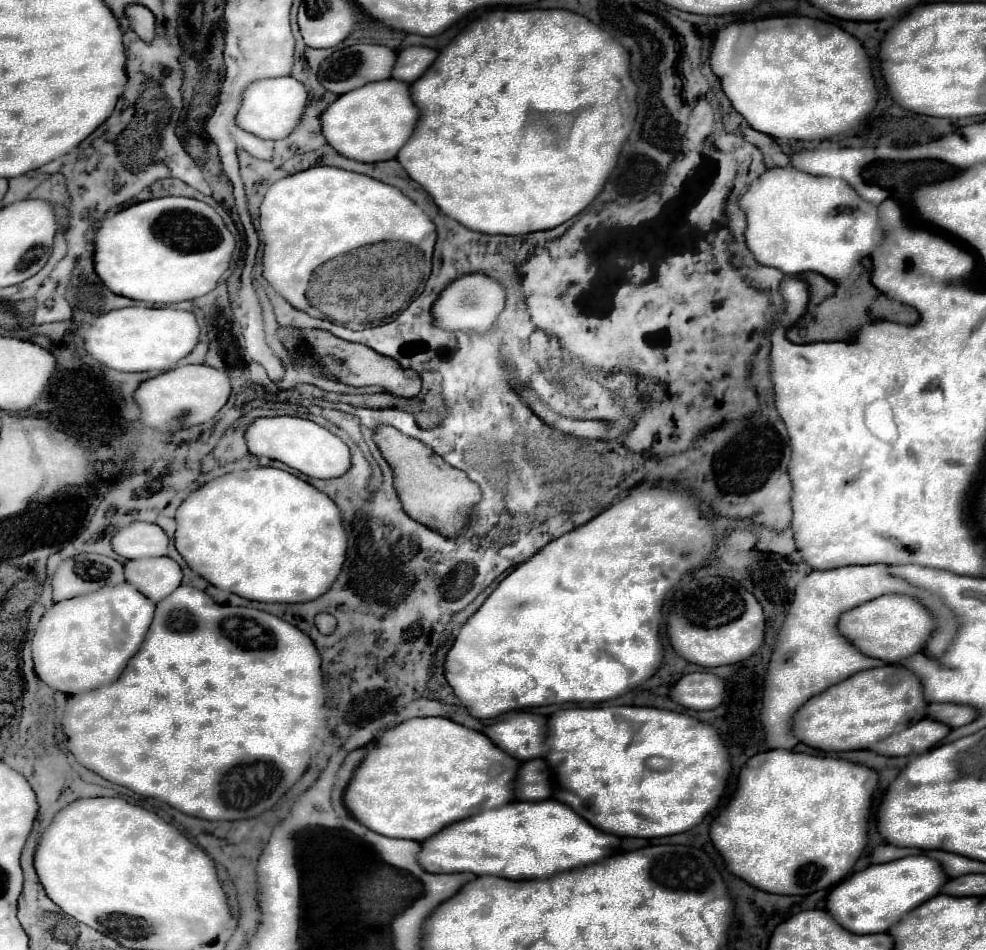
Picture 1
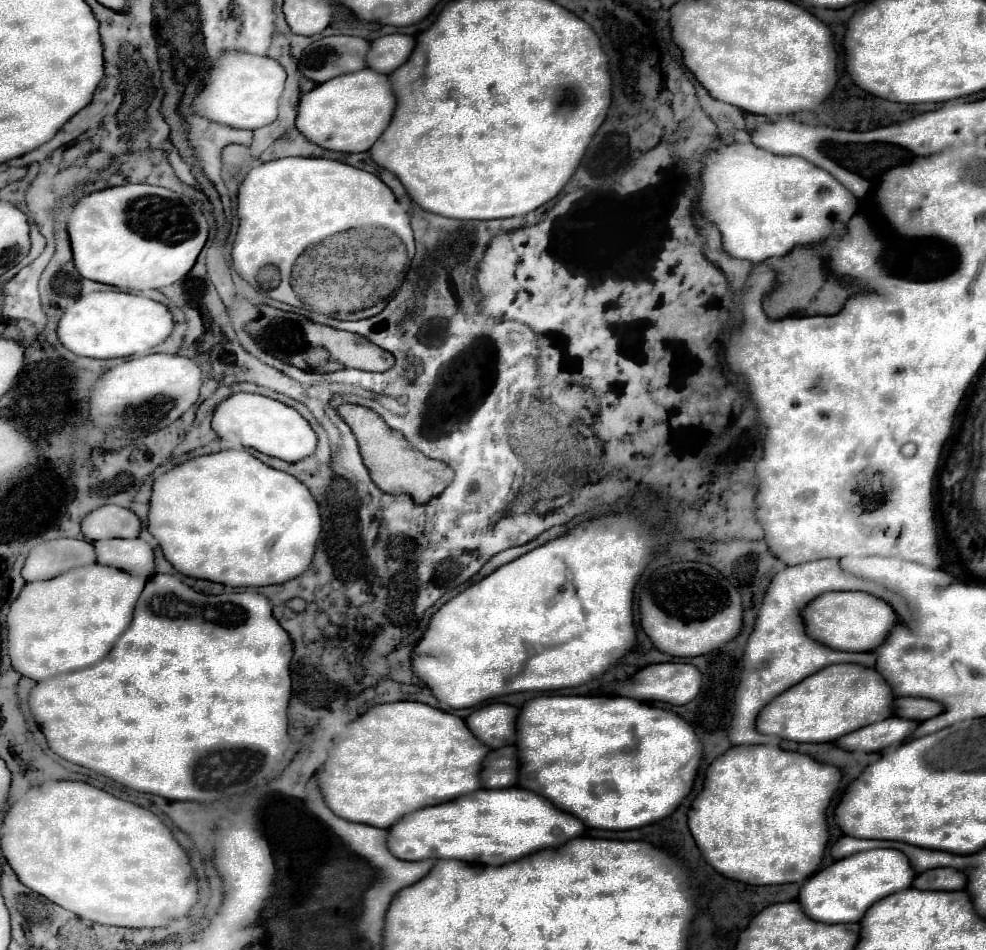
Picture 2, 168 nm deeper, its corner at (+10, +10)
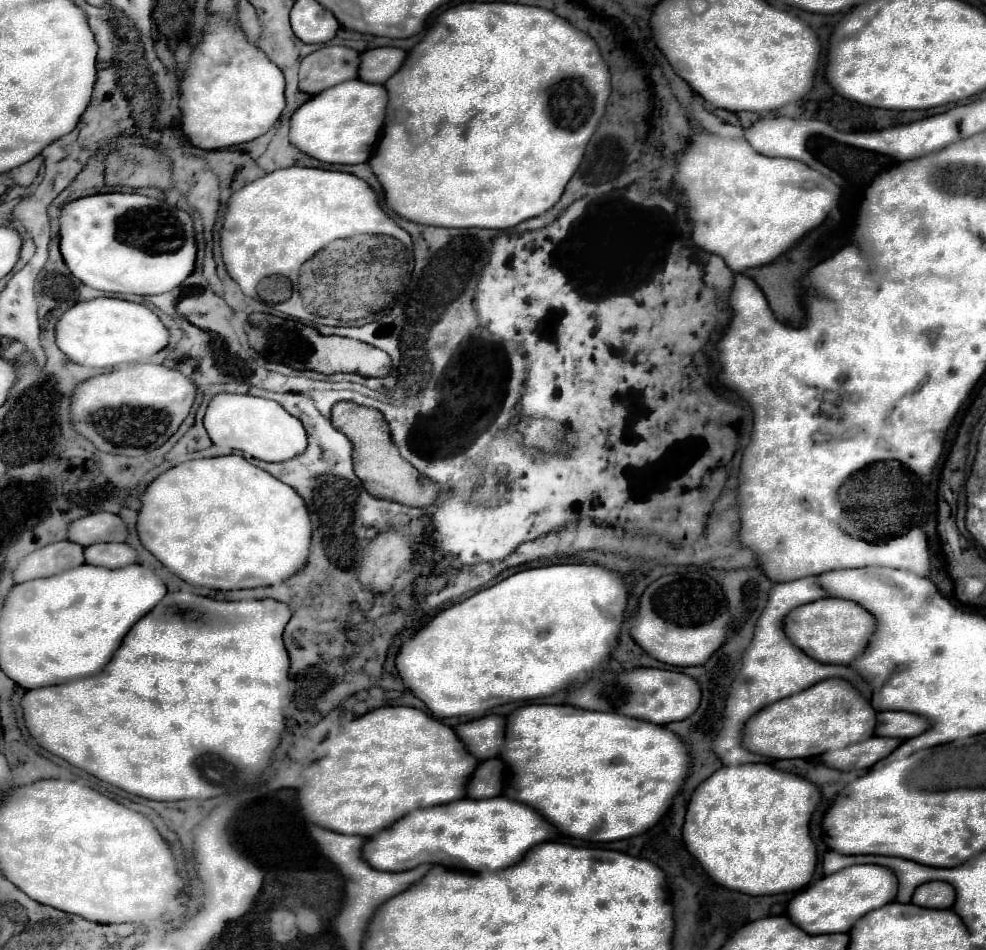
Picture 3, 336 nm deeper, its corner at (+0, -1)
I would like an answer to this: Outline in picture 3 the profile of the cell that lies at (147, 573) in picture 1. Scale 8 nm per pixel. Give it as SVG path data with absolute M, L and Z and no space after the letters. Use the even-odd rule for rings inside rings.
M93 544L85 548L85 560L87 564L113 570L137 564L137 552L129 544Z

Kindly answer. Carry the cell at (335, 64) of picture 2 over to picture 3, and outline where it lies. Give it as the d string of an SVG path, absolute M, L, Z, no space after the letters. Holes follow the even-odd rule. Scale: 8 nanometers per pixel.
M325 46L303 58L299 70L299 88L307 94L319 94L359 76L359 52L347 46Z

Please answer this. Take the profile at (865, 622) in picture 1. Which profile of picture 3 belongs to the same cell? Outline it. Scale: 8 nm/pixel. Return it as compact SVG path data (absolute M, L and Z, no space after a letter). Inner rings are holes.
M821 598L795 608L785 618L785 632L795 646L819 662L851 664L867 648L867 642L875 632L875 618L871 618L867 610L855 606L855 602L847 602L843 598Z

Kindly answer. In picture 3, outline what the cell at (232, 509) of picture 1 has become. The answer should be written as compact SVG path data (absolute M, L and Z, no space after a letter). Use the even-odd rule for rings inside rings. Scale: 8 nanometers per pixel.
M243 456L199 458L179 464L155 478L141 496L139 538L143 546L175 576L191 586L245 590L275 586L295 576L311 554L311 520L303 498Z

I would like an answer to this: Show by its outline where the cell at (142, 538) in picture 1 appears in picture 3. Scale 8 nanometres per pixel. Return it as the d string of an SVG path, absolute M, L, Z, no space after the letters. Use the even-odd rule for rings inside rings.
M97 512L75 520L69 526L69 540L85 546L103 544L103 542L127 542L129 528L127 524L111 512Z

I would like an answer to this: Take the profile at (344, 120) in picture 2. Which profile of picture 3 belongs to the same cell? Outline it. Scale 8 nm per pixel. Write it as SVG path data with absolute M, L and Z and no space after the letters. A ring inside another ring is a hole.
M349 80L307 100L293 116L289 140L305 154L327 164L367 162L387 112L387 90L363 80Z

